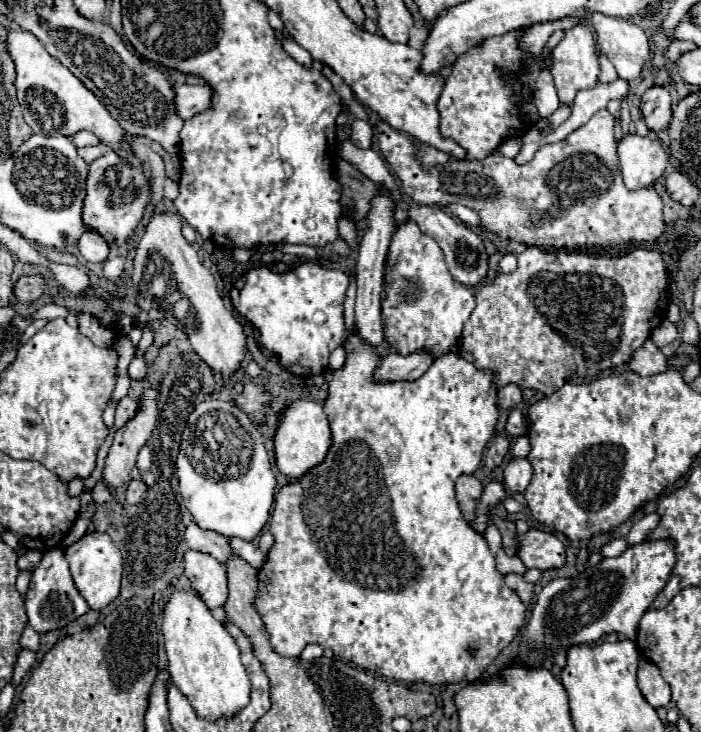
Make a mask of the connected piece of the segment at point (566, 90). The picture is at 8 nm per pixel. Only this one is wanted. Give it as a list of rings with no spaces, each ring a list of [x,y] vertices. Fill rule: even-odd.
[[[576,24],[570,30],[564,30],[564,36],[554,48],[554,56],[552,56],[552,76],[554,76],[560,102],[566,106],[572,106],[578,90],[590,90],[596,86],[598,74],[600,74],[600,66],[598,66],[598,52],[594,46],[592,32],[582,24]]]

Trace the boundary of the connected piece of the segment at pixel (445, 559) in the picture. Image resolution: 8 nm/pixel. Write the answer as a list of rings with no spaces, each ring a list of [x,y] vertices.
[[[356,330],[350,332],[344,344],[346,362],[338,370],[326,370],[324,380],[328,384],[328,398],[324,402],[324,412],[330,420],[332,446],[320,462],[302,474],[296,482],[290,482],[278,490],[274,496],[274,510],[270,518],[270,532],[274,536],[274,546],[268,550],[264,566],[258,570],[258,588],[254,598],[254,608],[260,614],[264,628],[270,636],[270,646],[274,652],[290,658],[298,658],[304,646],[320,644],[322,648],[334,650],[336,656],[374,672],[376,676],[388,680],[404,682],[426,682],[426,684],[448,684],[448,682],[474,682],[486,668],[496,660],[496,656],[518,636],[526,622],[526,606],[514,590],[504,584],[504,576],[496,570],[494,554],[490,552],[484,536],[476,532],[460,514],[454,484],[462,474],[472,474],[480,462],[488,440],[494,434],[500,412],[496,406],[496,388],[492,370],[480,370],[456,352],[442,354],[434,360],[430,370],[418,380],[400,380],[400,382],[376,382],[374,372],[382,358],[376,354],[376,348],[364,342]]]

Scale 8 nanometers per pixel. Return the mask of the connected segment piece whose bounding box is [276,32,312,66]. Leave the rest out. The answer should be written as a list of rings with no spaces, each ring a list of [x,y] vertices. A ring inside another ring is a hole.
[[[276,32],[278,34],[278,38],[280,38],[280,42],[284,44],[284,50],[296,60],[296,62],[300,62],[300,64],[304,64],[304,66],[312,66],[312,56],[302,48],[302,46],[298,46],[296,42],[286,42],[286,40],[282,40],[282,32]]]

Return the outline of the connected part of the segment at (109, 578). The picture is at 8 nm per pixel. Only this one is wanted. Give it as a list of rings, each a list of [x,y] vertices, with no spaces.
[[[86,532],[76,544],[66,548],[66,560],[70,562],[70,572],[78,592],[84,596],[92,610],[108,606],[120,594],[122,556],[106,532]]]

